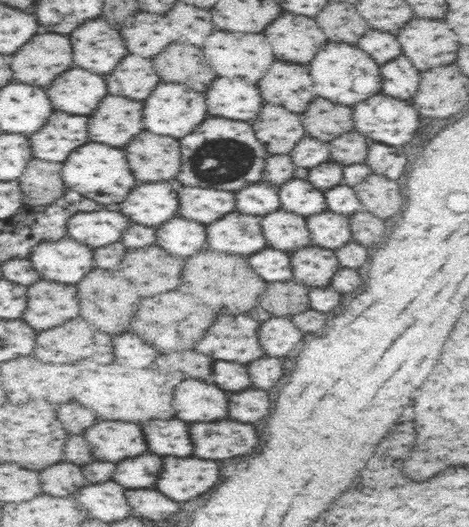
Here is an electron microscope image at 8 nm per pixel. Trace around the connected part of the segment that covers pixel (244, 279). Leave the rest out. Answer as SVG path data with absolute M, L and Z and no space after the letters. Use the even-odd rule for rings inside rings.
M205 250L205 252L199 252L185 260L181 286L183 286L183 290L191 290L191 294L195 294L197 298L203 298L203 302L207 302L207 304L211 300L213 310L227 310L227 314L245 314L257 306L257 298L263 292L263 288L267 286L267 282L263 282L247 266L247 260L243 256L227 256L227 254L219 254L213 250Z

